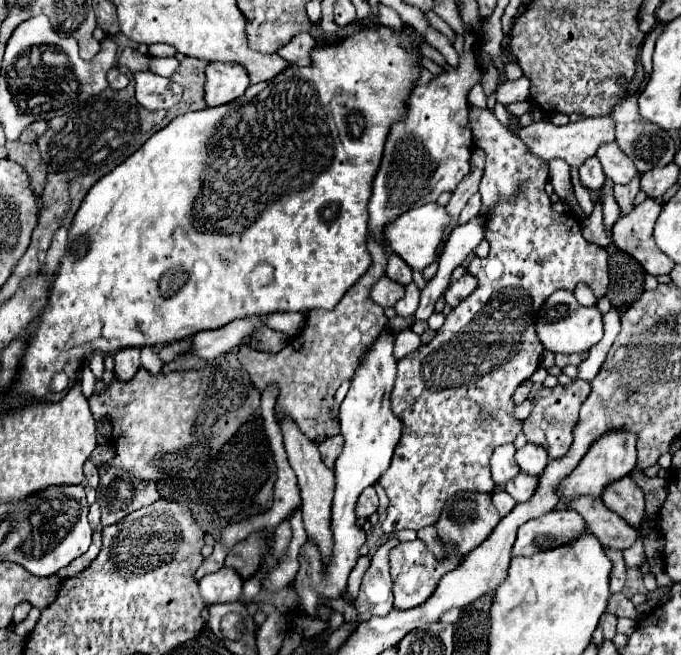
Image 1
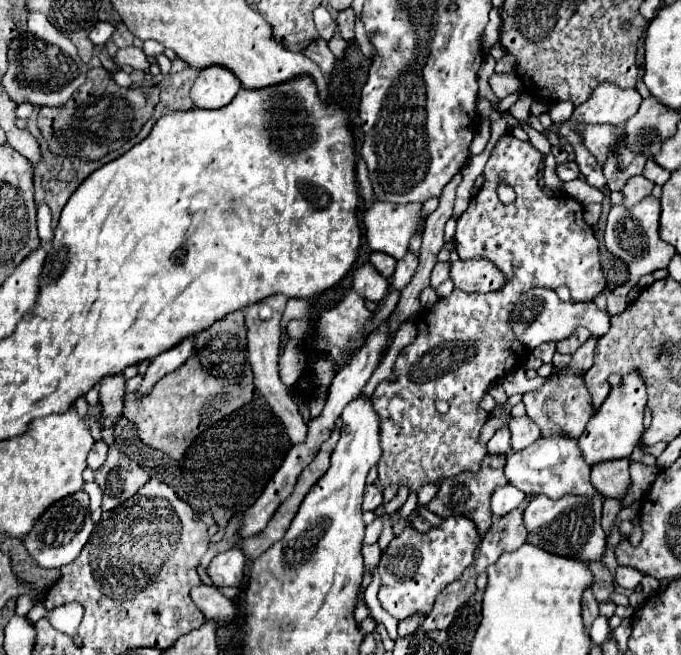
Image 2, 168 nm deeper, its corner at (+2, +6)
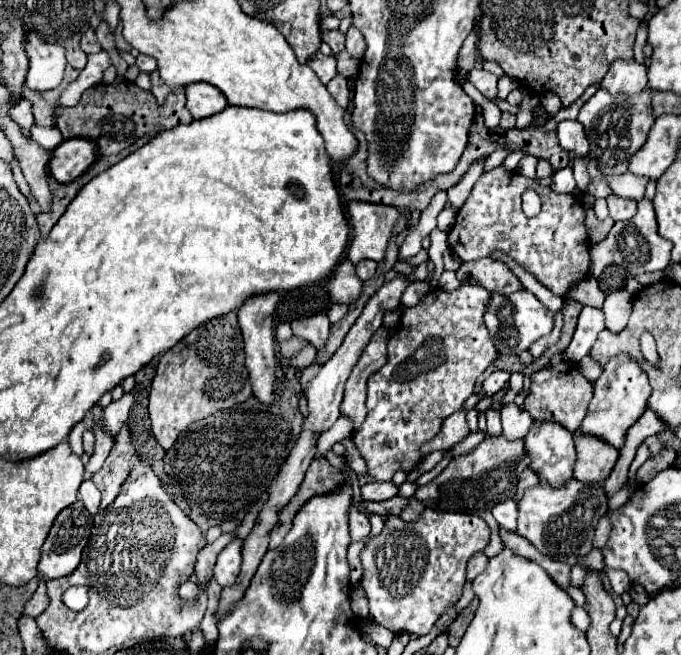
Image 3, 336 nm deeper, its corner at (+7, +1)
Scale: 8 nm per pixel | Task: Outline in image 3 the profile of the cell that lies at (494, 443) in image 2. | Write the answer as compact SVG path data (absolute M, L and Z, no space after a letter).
M488 408L486 410L486 424L488 424L488 434L502 434L500 430L500 410Z

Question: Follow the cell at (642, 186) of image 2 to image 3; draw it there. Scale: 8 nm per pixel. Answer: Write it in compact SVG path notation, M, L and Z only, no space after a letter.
M612 194L608 198L608 210L610 210L610 218L614 222L626 222L626 220L634 218L634 214L636 214L636 202Z

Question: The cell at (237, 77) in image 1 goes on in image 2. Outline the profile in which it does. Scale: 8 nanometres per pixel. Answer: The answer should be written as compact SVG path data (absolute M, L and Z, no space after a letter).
M211 65L199 71L191 87L191 99L199 109L219 109L225 107L239 89L239 79L235 77L235 73L231 73L231 69Z

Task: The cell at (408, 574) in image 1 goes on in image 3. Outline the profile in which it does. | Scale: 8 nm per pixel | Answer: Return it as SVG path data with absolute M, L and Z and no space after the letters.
M424 508L420 518L412 522L388 516L384 530L370 538L360 552L364 570L360 586L366 592L370 616L394 634L428 634L446 608L462 596L466 562L488 542L490 528L474 514Z

